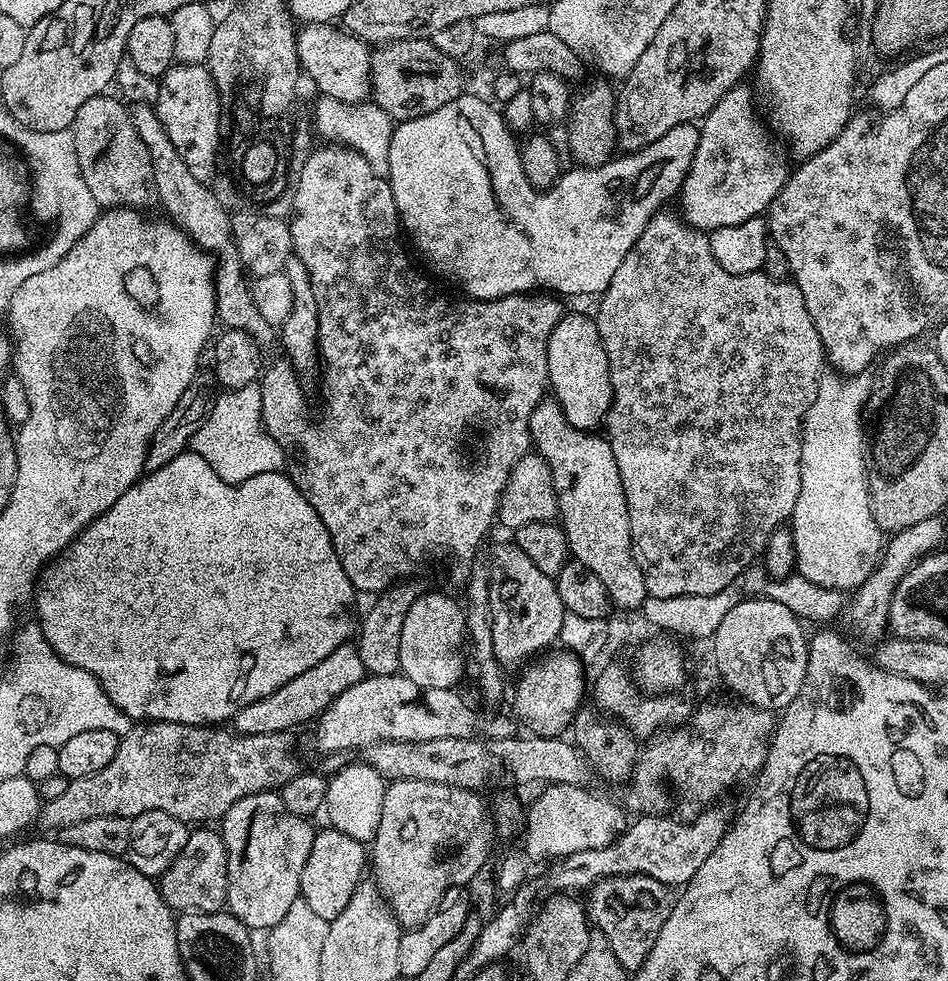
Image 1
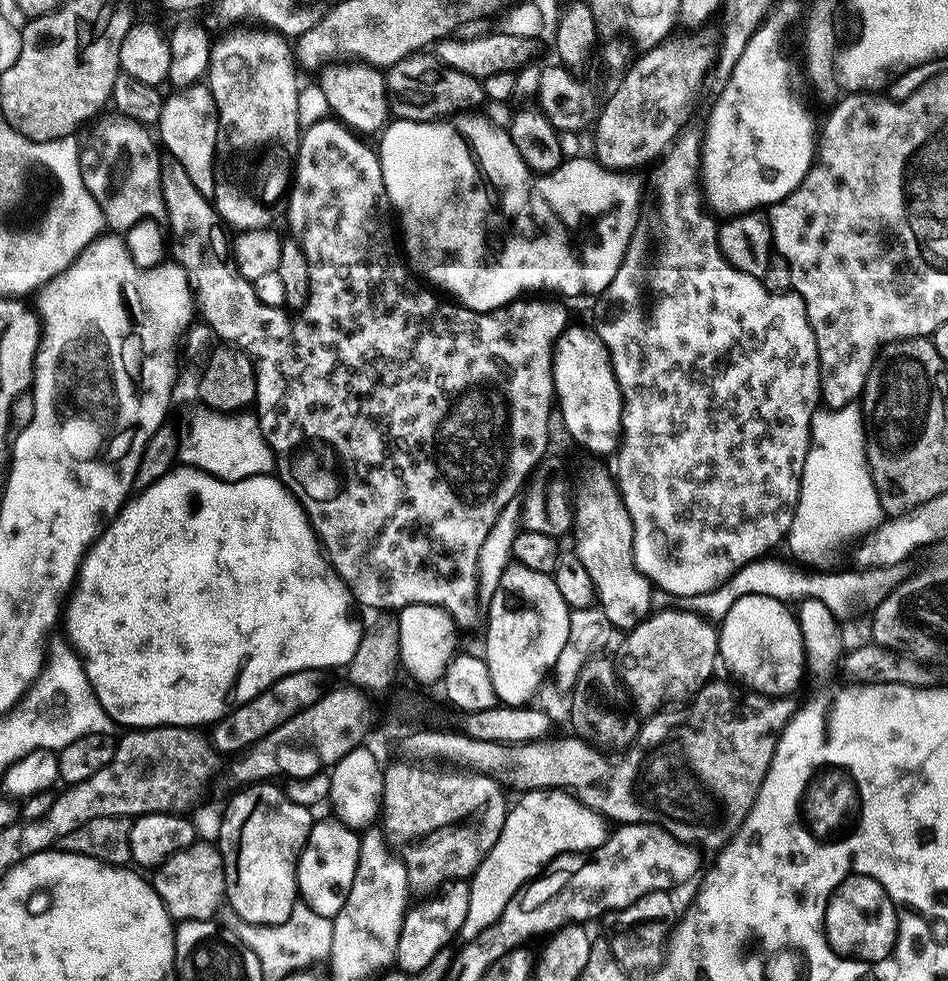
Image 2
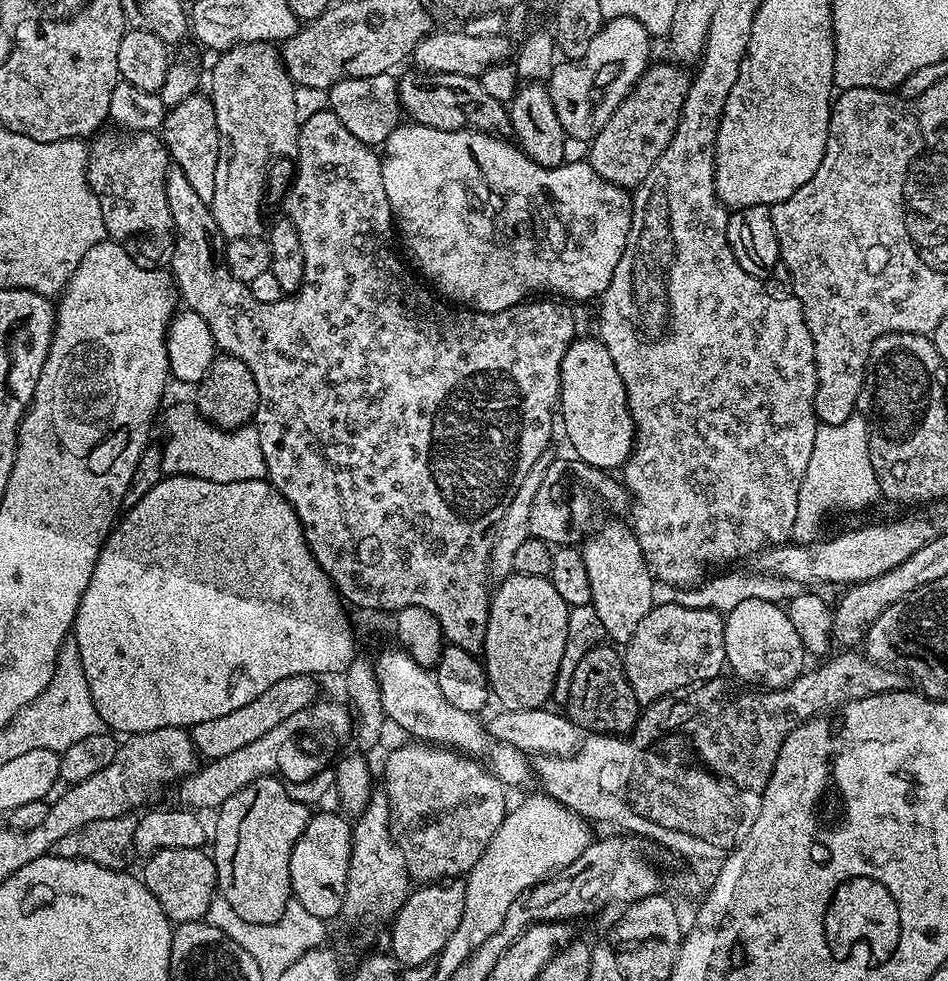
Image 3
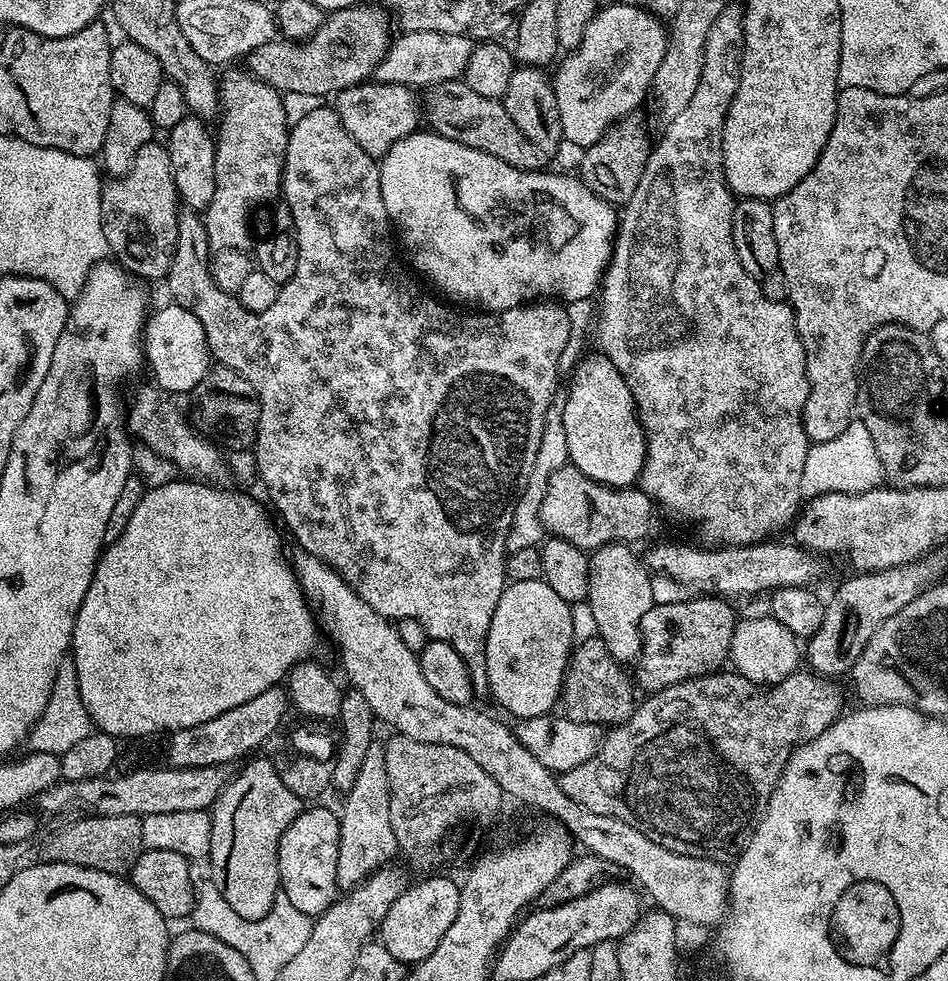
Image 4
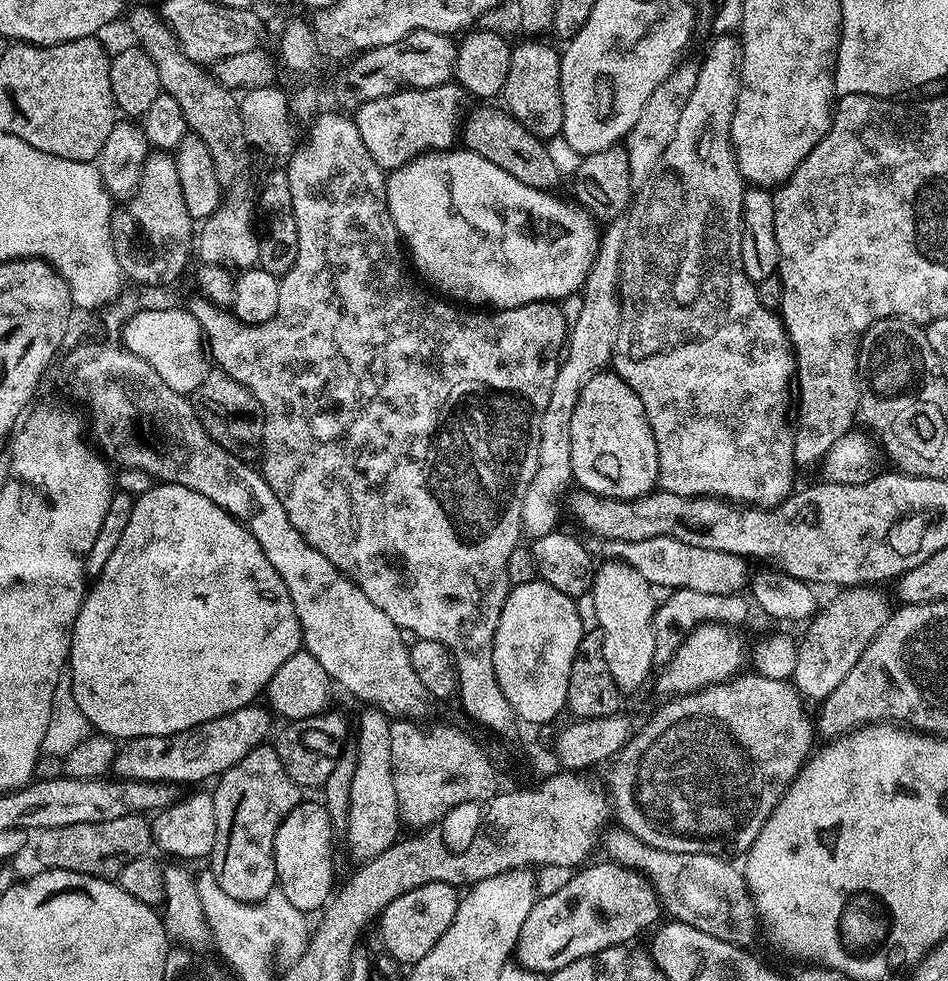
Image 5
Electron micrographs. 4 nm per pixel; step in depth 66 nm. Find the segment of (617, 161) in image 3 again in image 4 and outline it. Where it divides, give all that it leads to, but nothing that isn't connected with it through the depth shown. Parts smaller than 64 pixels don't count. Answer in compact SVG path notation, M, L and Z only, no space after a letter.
M633 114L619 120L605 132L596 144L584 149L584 157L578 169L579 179L589 190L614 206L622 206L638 190L638 182L648 161L650 140L639 115Z

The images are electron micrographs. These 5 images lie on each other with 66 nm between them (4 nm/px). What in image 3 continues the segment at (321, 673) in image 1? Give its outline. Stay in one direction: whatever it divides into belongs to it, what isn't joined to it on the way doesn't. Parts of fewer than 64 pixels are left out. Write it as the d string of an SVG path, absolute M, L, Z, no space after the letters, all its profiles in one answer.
M291 676L282 682L274 682L274 686L270 686L270 690L262 690L254 702L246 702L246 706L238 706L238 710L222 714L222 718L210 718L210 722L193 724L190 729L192 747L205 761L226 758L226 754L262 738L262 734L270 734L274 726L282 726L290 714L298 714L298 710L306 710L306 706L316 703L316 682L310 676Z

